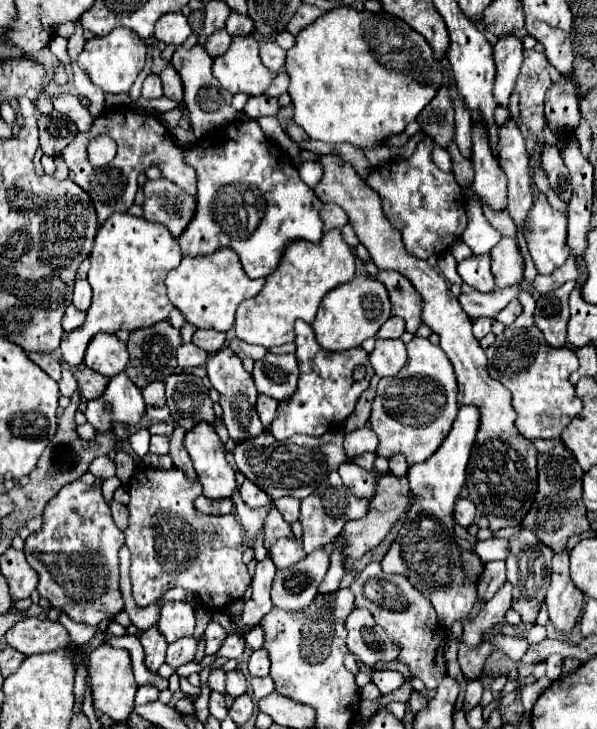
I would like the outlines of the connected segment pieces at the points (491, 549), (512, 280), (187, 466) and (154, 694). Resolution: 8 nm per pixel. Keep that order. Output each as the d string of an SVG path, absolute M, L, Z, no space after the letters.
M501 538L477 540L473 544L473 552L487 564L493 560L505 560L509 554L509 544L507 544L507 540L501 540Z
M501 236L497 246L491 250L491 258L497 288L517 284L523 278L523 256L515 238Z
M175 426L175 432L171 436L171 450L169 450L169 456L173 460L173 466L179 468L179 470L185 470L185 476L191 480L197 478L195 474L195 468L191 464L191 458L183 446L183 436L185 436L185 430L181 426Z
M143 684L139 686L137 690L137 696L135 696L135 704L147 704L147 702L155 702L159 698L159 690L151 684Z

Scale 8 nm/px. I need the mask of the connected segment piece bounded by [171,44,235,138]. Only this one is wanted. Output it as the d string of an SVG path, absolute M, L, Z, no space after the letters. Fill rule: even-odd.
M195 44L189 50L179 46L171 58L173 68L181 74L181 80L183 80L185 106L189 110L189 120L191 120L191 128L193 128L195 138L203 138L209 130L219 128L219 126L235 120L235 110L231 108L231 94L227 90L221 90L217 78L213 78L211 62L213 62L213 58L199 44Z

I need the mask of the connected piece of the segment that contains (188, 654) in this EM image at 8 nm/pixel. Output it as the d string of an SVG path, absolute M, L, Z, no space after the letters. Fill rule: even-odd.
M195 636L179 638L177 642L169 644L169 648L167 648L167 664L173 670L177 670L179 666L193 662L195 652L197 652L197 638Z

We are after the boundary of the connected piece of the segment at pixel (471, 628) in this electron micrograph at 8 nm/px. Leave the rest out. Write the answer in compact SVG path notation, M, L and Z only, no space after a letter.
M505 582L497 590L497 594L489 602L485 602L483 610L479 610L479 614L473 620L465 622L463 642L469 646L477 646L481 642L481 634L503 624L509 608L511 608L511 586L509 586L509 582Z

